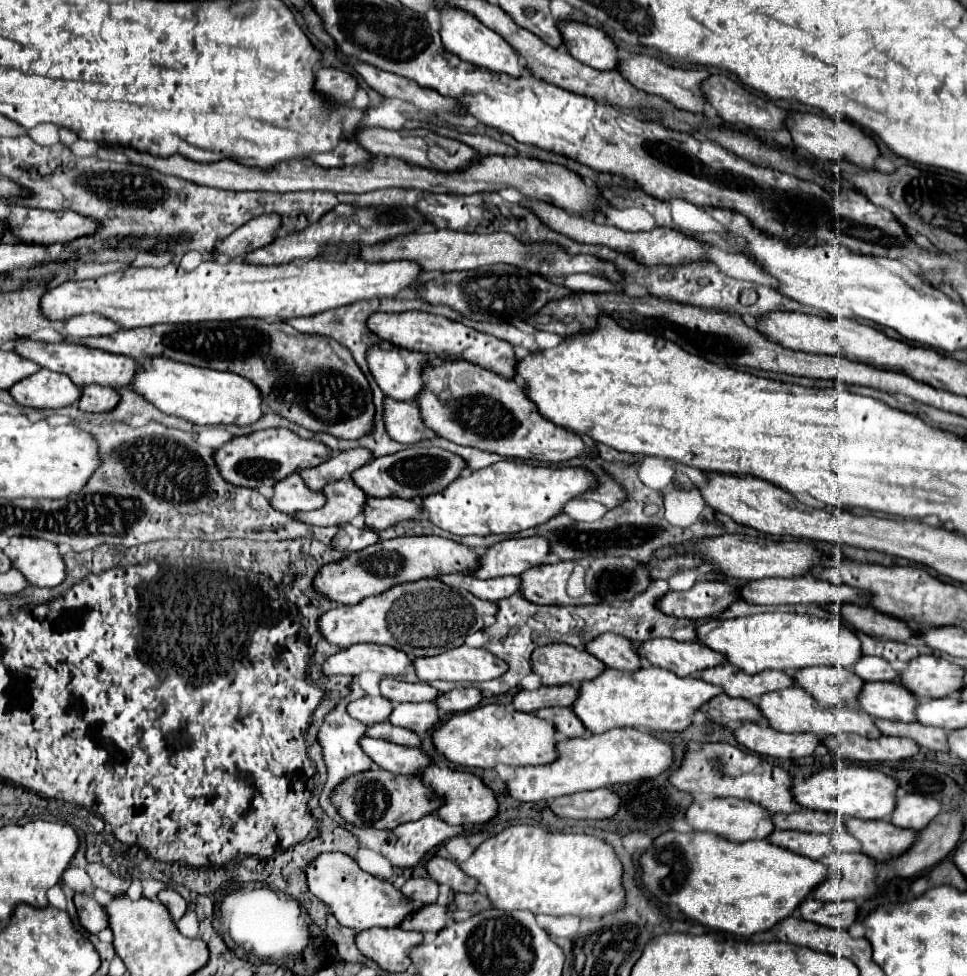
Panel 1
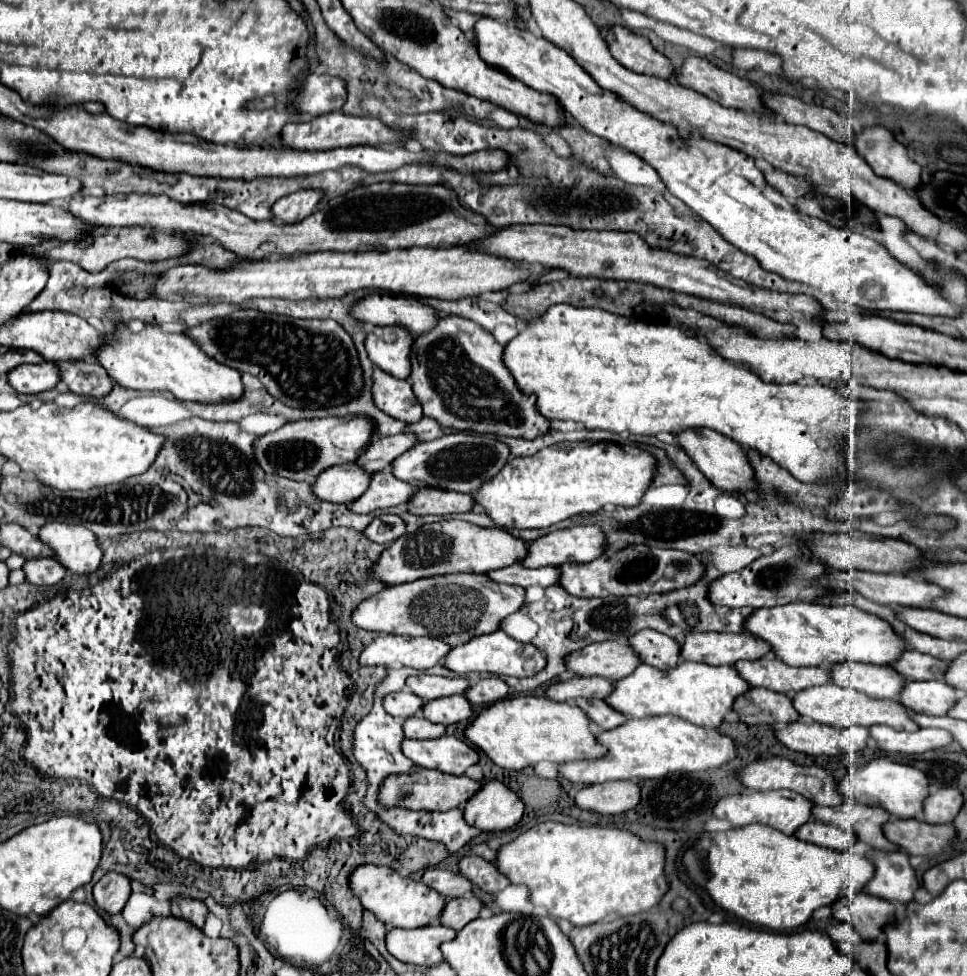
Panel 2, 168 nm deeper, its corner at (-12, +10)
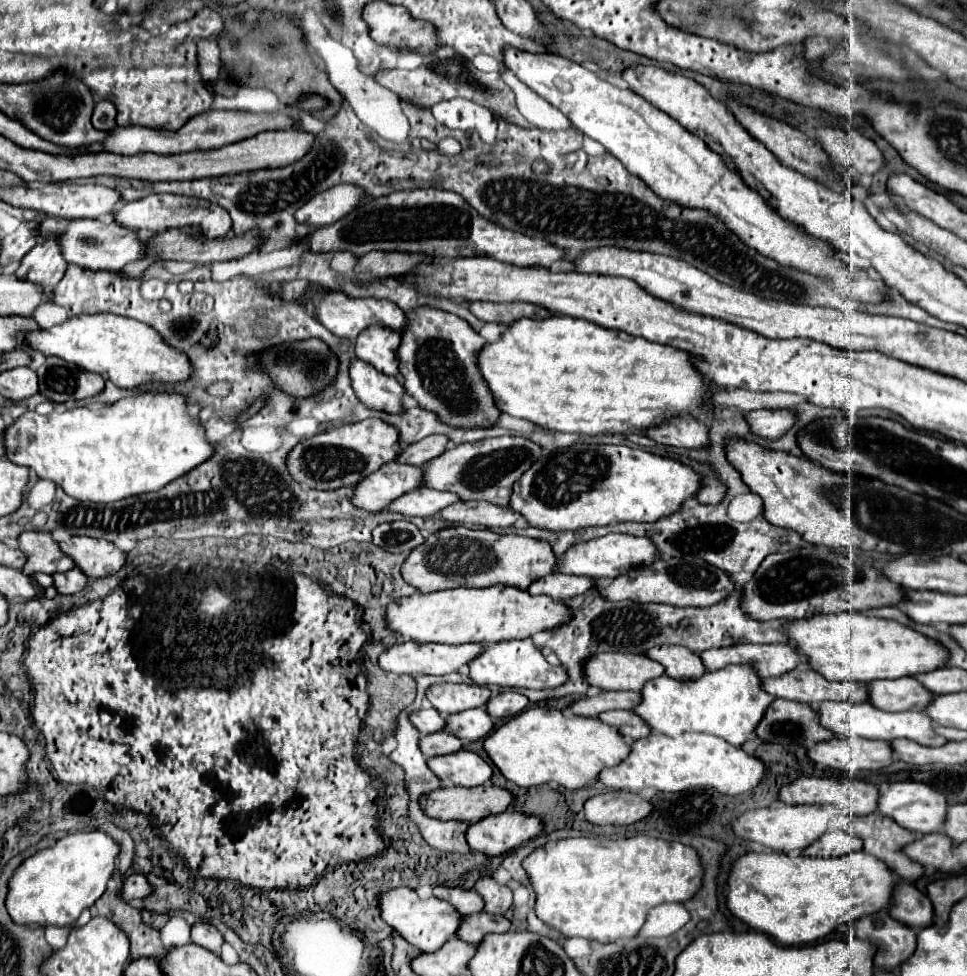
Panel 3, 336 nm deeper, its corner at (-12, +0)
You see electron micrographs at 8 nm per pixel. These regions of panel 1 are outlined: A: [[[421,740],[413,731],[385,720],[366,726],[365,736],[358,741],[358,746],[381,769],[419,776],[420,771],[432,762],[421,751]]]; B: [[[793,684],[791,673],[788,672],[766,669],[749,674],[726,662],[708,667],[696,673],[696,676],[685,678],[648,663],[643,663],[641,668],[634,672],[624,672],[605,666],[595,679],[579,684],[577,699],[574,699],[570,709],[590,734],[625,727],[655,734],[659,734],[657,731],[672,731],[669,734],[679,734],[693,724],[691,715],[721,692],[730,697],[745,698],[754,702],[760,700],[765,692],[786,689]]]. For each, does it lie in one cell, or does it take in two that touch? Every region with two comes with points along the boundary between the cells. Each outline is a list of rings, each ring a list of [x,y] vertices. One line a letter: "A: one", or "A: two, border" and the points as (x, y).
A: two, border (365, 736), (368, 735), (397, 744), (419, 748)
B: two, border (696, 676), (709, 683), (716, 684), (722, 691)

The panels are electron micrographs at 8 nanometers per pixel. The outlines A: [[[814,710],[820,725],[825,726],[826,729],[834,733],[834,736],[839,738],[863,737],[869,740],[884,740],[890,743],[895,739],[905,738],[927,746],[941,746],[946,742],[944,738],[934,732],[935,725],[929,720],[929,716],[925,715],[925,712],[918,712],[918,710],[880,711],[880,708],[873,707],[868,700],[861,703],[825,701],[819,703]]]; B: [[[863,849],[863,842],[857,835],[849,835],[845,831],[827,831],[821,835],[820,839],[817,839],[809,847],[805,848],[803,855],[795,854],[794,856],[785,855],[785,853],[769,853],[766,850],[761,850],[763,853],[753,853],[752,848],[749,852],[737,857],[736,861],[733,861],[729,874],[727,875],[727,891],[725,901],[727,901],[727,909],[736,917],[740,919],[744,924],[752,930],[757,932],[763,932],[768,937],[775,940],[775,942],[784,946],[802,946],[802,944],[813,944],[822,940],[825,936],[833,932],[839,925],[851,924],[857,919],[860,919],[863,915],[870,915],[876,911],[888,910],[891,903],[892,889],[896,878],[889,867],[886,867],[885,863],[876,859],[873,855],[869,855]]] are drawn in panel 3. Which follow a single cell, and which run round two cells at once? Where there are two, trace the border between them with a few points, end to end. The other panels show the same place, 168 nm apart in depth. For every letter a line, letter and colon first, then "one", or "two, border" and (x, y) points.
A: one
B: two, border (860, 851), (855, 850), (840, 856), (828, 857), (803, 855)

